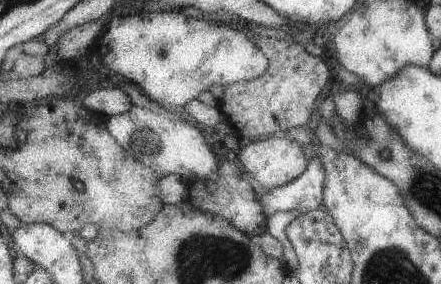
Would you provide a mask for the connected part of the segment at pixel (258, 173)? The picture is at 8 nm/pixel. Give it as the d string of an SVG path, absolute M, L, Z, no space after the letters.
M283 134L268 137L266 140L254 141L242 148L239 159L242 162L246 176L252 176L259 189L256 191L267 191L271 188L280 188L290 184L299 176L304 174L308 168L307 150L304 145L296 144L294 140L286 138Z

